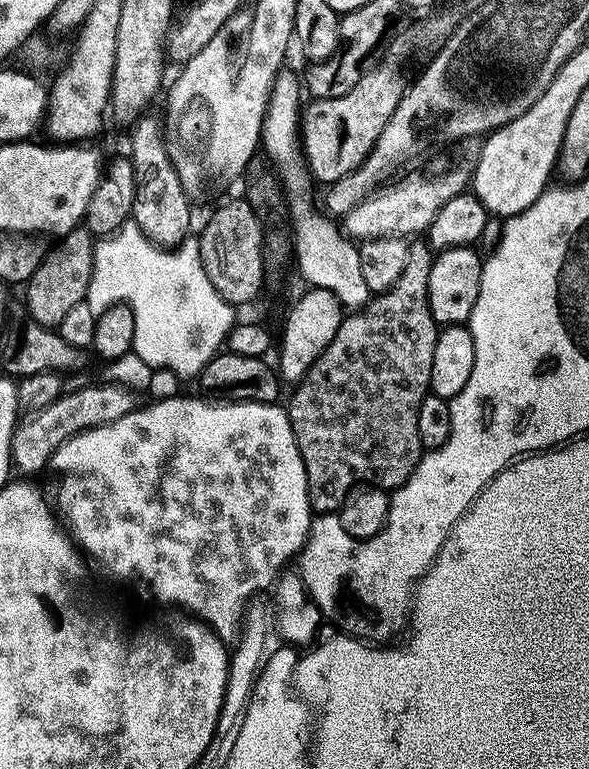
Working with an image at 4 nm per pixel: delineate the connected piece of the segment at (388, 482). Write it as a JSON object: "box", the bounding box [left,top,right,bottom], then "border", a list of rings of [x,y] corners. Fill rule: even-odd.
{"box":[286,242,442,513],"border":[[[420,242],[411,245],[412,253],[410,254],[409,266],[404,270],[404,274],[402,274],[397,284],[393,288],[381,291],[371,301],[373,304],[365,312],[360,312],[357,316],[349,315],[345,319],[344,325],[338,330],[338,334],[334,334],[334,342],[330,342],[328,349],[320,355],[318,362],[314,362],[314,366],[306,373],[304,379],[300,381],[298,387],[293,391],[297,392],[292,396],[292,405],[287,405],[286,411],[288,417],[292,419],[292,429],[294,430],[294,438],[298,442],[298,450],[302,454],[302,462],[306,462],[306,478],[308,479],[313,513],[339,513],[341,506],[346,502],[346,498],[350,493],[361,486],[382,488],[389,494],[395,492],[397,488],[406,486],[406,482],[410,482],[414,470],[418,470],[420,461],[426,455],[422,446],[422,438],[418,438],[418,413],[422,410],[422,402],[430,395],[435,350],[438,347],[442,328],[441,325],[434,322],[434,316],[430,310],[430,270],[432,269],[434,252],[427,243],[417,243]]]}

